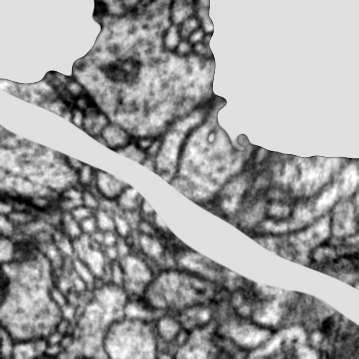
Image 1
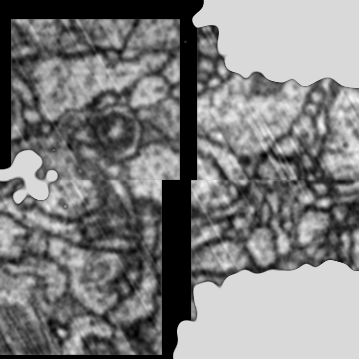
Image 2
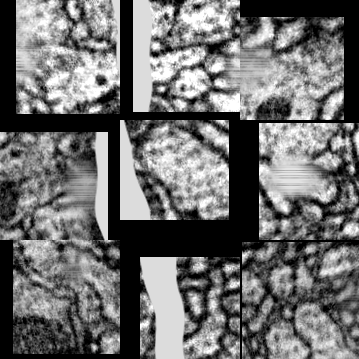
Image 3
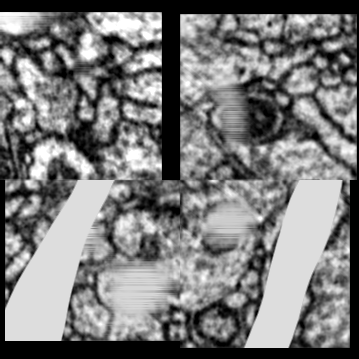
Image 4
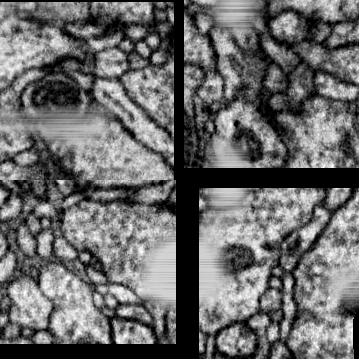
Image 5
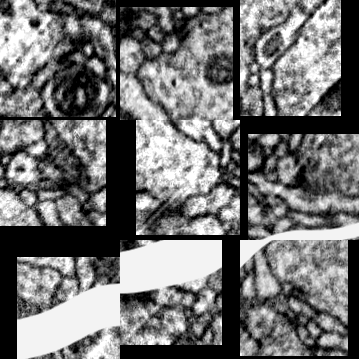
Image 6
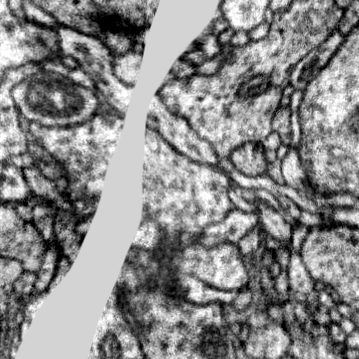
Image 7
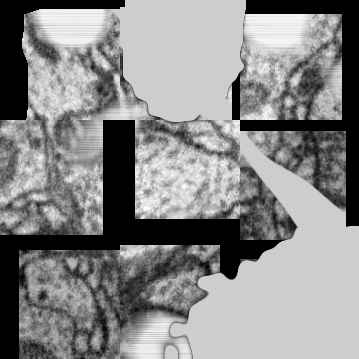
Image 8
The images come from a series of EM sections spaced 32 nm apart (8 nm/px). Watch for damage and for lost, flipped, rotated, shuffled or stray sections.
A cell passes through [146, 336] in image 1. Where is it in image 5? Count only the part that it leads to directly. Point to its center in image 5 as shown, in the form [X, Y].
[29, 308]

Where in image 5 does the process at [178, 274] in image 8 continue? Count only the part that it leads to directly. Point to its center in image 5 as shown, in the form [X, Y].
[353, 64]

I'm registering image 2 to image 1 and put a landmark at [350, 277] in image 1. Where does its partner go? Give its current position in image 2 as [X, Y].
[36, 301]

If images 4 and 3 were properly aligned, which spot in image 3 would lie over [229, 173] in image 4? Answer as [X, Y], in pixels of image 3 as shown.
[67, 202]

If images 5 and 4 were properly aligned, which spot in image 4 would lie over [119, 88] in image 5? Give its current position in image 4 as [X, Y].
[314, 105]

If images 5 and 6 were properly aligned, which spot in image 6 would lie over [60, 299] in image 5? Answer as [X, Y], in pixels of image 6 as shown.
[266, 337]

